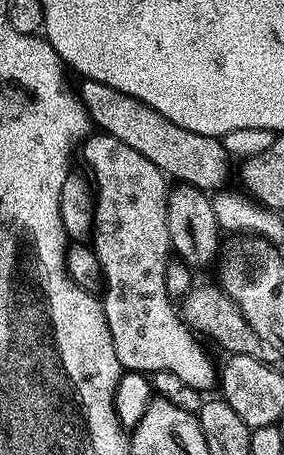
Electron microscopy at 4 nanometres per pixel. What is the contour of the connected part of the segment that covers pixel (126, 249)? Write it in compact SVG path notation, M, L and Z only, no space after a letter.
M91 134L87 139L82 141L81 152L83 148L83 156L87 159L89 167L95 171L95 180L93 176L93 195L95 197L95 222L93 225L93 247L95 250L95 258L99 262L99 271L101 273L101 303L103 313L105 314L105 322L109 322L109 334L113 334L113 350L117 350L117 358L121 362L121 366L128 372L140 372L144 374L152 374L151 372L168 372L171 376L176 376L183 384L188 384L191 388L196 388L199 392L207 392L211 387L217 384L217 364L207 357L205 349L199 345L200 337L184 322L180 313L173 305L172 297L167 295L167 287L165 286L165 278L167 277L167 266L169 257L172 255L173 249L171 239L169 238L169 222L167 221L167 194L169 191L168 177L163 175L163 171L157 166L153 166L153 162L149 162L149 158L145 158L141 154L137 154L137 150L133 150L129 146L120 144L117 138L106 134Z

